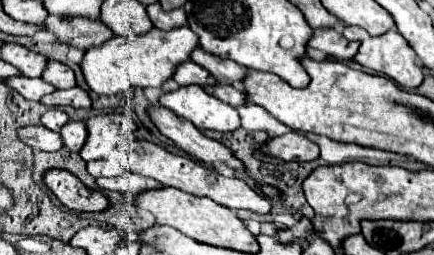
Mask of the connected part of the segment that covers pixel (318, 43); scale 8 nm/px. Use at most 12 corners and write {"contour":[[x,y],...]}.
{"contour":[[335,28],[313,30],[307,42],[335,60],[351,60],[357,42]]}

